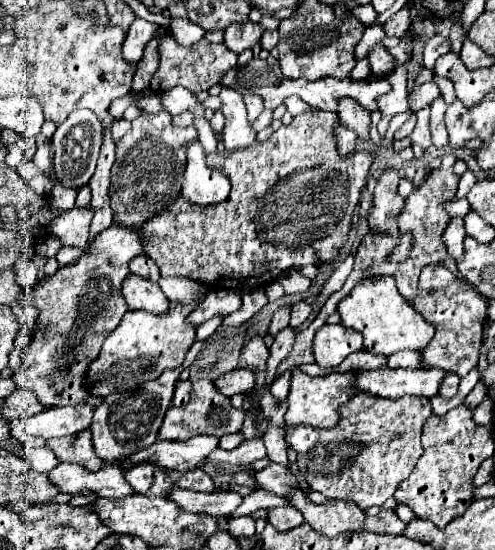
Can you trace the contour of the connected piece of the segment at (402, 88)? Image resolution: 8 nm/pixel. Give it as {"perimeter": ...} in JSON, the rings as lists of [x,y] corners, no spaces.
{"perimeter":[[[395,64],[395,72],[391,72],[391,76],[383,76],[383,80],[387,80],[391,84],[391,90],[383,96],[379,96],[379,112],[381,112],[381,120],[377,124],[379,134],[385,136],[389,122],[395,114],[407,112],[409,110],[409,102],[407,102],[407,66],[403,64]]]}

